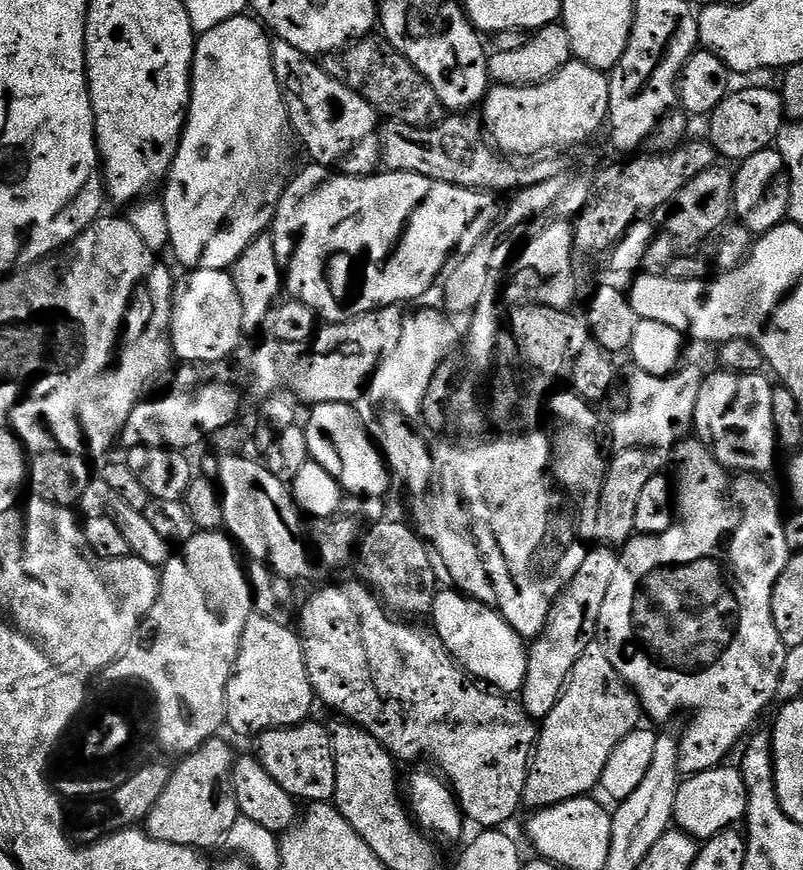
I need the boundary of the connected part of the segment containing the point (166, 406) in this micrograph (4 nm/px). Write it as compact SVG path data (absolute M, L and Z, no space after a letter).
M205 382L196 388L172 390L169 396L160 396L157 400L141 400L134 406L130 418L126 418L126 426L120 431L119 443L124 444L125 449L150 446L177 450L189 450L203 440L205 443L212 437L214 430L222 430L222 426L230 426L241 419L241 393L228 384L216 383Z

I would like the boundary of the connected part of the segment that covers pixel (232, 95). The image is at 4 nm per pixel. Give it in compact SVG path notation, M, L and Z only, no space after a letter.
M251 15L235 16L222 26L214 26L214 30L203 33L196 41L196 53L192 59L192 94L188 101L188 110L184 122L184 133L180 136L180 145L176 151L176 157L172 168L163 181L164 196L162 203L166 214L166 226L168 227L168 242L170 252L176 255L176 260L188 270L198 268L223 268L231 269L232 265L254 242L254 238L265 235L271 229L272 219L276 216L276 207L280 201L280 195L284 193L286 181L289 179L288 163L292 160L292 148L288 145L290 140L290 125L288 123L288 111L282 98L282 90L278 86L278 78L274 78L274 66L272 65L272 46L269 33L259 19Z

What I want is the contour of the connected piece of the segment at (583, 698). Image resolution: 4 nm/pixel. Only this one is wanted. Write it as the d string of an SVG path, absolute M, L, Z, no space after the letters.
M596 642L586 646L582 658L574 662L574 670L568 675L554 710L550 710L548 717L539 725L532 763L528 766L523 807L539 810L589 795L593 791L591 788L595 789L599 785L606 762L609 762L615 747L628 734L641 727L640 720L642 721L640 701L636 699L635 692L624 683L618 670L610 666L610 658L606 658L603 647Z

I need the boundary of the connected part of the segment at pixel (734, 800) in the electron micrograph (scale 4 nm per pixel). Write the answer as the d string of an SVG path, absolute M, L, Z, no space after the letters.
M721 766L699 772L681 779L674 798L675 827L685 832L697 842L709 840L719 832L729 831L736 823L743 821L748 814L748 795L746 782L742 778L739 767Z

